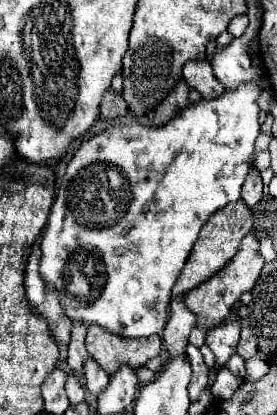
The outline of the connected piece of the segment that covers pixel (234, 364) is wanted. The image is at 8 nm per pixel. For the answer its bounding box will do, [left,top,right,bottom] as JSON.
[226,354,246,378]

